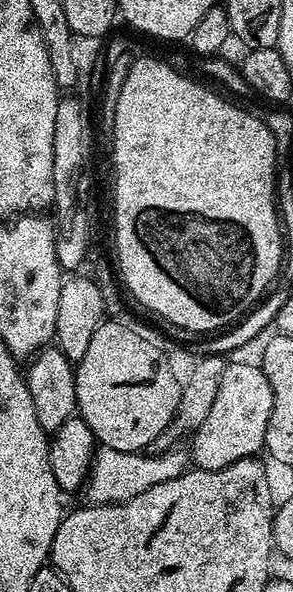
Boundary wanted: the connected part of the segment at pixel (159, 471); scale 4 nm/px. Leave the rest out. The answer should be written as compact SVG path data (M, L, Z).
M99 446L95 457L91 459L91 473L87 475L85 494L88 494L91 497L88 499L95 504L128 502L133 496L141 496L141 492L153 488L153 484L165 484L165 480L173 480L188 469L188 451L179 449L126 454L108 446Z

